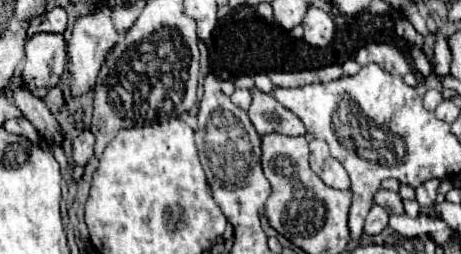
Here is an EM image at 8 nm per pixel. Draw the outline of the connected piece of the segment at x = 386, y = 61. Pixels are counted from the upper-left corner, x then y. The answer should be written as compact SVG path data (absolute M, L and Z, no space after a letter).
M372 42L372 44L362 46L358 50L358 54L356 54L356 62L360 66L366 66L366 64L374 62L380 68L384 68L386 72L398 74L398 76L406 76L410 72L416 72L414 66L410 64L410 60L406 60L406 56L398 48L394 48L390 44L376 44L376 42Z

